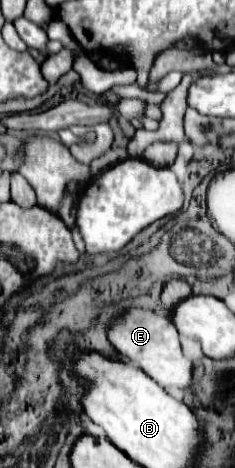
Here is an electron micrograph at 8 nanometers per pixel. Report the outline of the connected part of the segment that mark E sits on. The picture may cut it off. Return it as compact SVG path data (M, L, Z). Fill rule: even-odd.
M131 309L125 321L117 321L109 329L109 341L117 351L131 357L151 379L165 389L189 389L193 387L193 363L181 353L179 333L163 313L151 313L143 309Z

